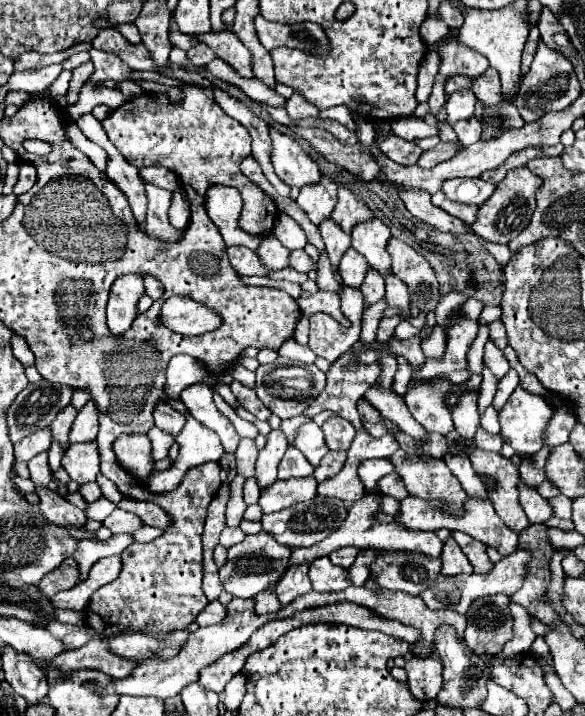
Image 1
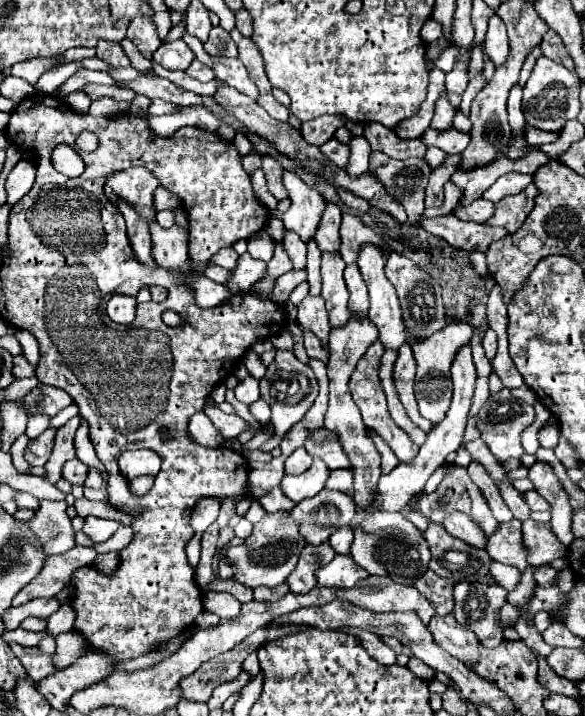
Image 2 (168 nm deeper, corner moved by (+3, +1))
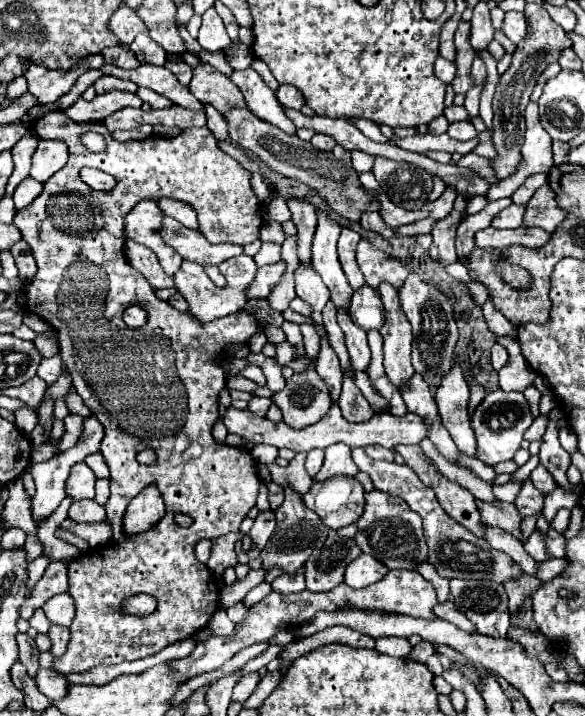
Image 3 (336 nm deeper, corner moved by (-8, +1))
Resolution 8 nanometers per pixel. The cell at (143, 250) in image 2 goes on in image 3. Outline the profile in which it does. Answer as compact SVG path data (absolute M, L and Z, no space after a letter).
M128 239L126 241L126 257L148 279L148 283L154 289L166 289L166 287L174 287L176 285L174 279L164 273L156 253L152 249L148 249L146 245L140 245L140 243Z

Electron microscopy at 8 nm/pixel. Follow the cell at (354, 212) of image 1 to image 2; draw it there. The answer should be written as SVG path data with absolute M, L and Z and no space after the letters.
M345 213L343 223L341 223L341 249L339 249L343 261L345 263L355 263L357 255L359 255L359 249L365 243L373 243L373 245L381 247L385 255L389 255L389 251L391 251L389 245L371 227L363 225L359 217Z

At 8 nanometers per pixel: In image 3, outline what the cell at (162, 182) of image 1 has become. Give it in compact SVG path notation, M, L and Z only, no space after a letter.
M142 199L128 215L126 215L126 235L128 239L134 239L146 247L150 247L158 259L160 265L168 275L174 275L174 271L180 267L182 257L164 243L160 229L162 229L164 213L160 213L156 199Z

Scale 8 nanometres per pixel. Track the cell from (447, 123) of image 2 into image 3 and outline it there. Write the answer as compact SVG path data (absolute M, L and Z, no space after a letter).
M464 119L464 121L454 121L454 123L450 123L448 135L450 135L452 139L458 139L458 141L468 141L468 139L474 139L474 137L478 135L478 131L474 129L474 125L472 125L468 119Z

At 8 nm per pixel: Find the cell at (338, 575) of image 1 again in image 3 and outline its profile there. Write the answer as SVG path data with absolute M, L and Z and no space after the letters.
M362 553L358 559L348 563L344 573L344 583L352 589L362 589L362 587L368 587L370 583L380 581L380 577L384 577L386 573L388 573L388 567L384 567L384 563L380 563L372 555Z

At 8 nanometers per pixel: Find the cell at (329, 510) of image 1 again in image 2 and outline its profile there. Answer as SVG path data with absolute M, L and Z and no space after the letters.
M323 489L315 497L303 499L291 509L301 525L301 535L307 543L317 545L329 539L339 527L349 525L355 515L355 501L343 491Z

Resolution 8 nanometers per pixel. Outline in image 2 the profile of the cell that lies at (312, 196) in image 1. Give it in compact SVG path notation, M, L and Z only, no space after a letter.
M327 203L323 219L321 219L319 229L315 233L315 243L321 251L325 251L325 253L337 253L339 251L339 245L341 245L339 225L341 225L339 207L333 203Z

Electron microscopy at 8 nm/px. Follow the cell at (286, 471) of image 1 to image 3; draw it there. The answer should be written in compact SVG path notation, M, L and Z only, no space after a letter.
M312 449L312 451L308 451L308 457L306 457L306 471L308 471L310 477L320 471L322 463L324 463L324 451L322 451L322 449Z

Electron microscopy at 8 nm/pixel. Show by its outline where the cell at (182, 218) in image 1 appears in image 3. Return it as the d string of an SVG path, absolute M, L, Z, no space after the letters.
M166 217L162 227L164 241L174 247L184 259L192 259L198 263L214 263L220 265L222 261L236 257L242 253L240 245L212 245L208 243L198 231L186 229L180 221Z

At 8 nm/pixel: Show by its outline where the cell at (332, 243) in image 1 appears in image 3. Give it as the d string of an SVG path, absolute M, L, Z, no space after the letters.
M338 309L338 325L346 335L346 347L350 353L350 361L356 371L364 371L370 363L370 347L366 341L366 331L356 327L348 309Z

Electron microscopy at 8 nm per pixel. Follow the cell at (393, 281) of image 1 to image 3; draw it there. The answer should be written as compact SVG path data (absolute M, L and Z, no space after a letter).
M454 363L450 373L446 373L436 389L436 405L438 413L442 417L444 427L450 431L456 447L468 455L468 457L478 457L478 445L476 445L476 435L470 427L470 419L466 413L468 405L468 383L462 373L460 363Z

